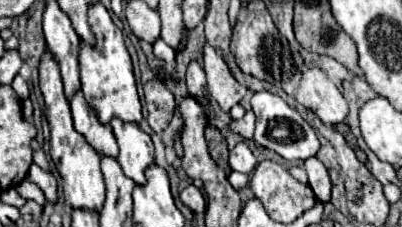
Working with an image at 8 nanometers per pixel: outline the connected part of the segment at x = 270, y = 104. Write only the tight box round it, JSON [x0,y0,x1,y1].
[252,91,320,161]

